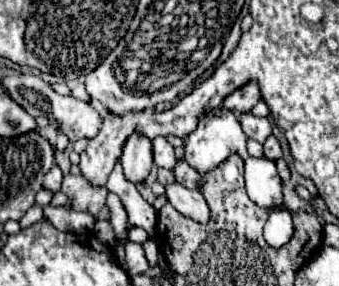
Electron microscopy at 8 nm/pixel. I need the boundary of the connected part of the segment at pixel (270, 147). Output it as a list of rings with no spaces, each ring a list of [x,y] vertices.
[[[270,136],[266,142],[264,142],[264,156],[268,160],[278,160],[282,156],[282,150],[280,150],[280,144],[274,136]]]

